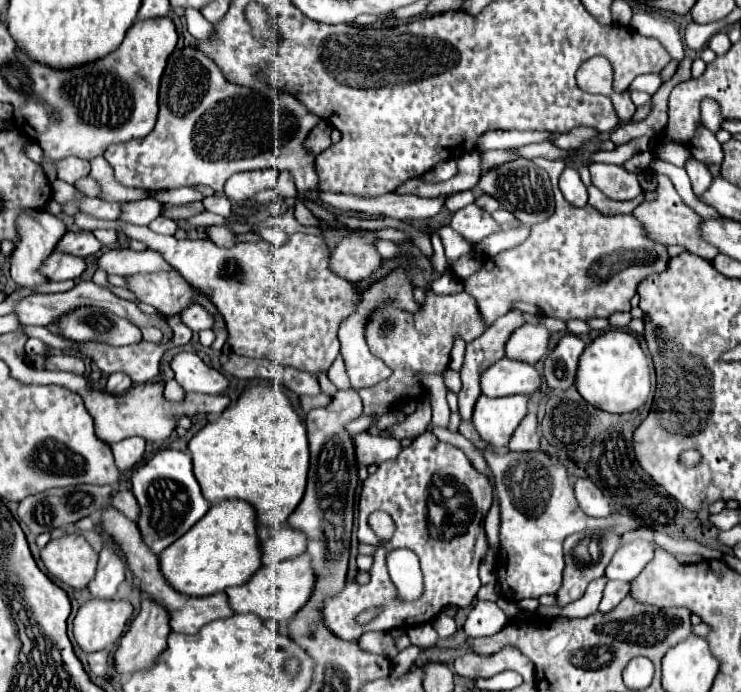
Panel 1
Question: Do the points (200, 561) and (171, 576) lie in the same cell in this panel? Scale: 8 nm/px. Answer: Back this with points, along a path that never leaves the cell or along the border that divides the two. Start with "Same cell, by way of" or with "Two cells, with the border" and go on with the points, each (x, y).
Same cell, by way of (186, 575)

